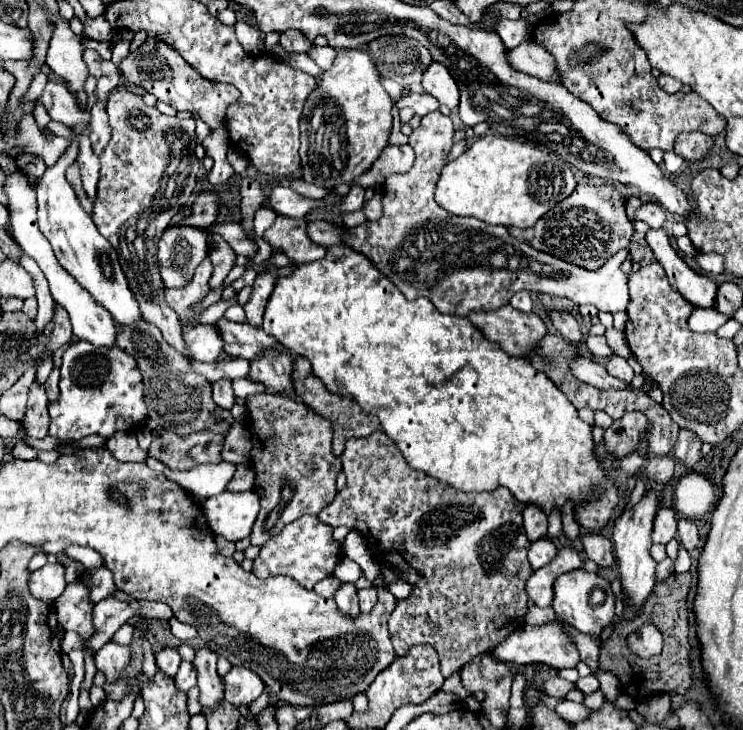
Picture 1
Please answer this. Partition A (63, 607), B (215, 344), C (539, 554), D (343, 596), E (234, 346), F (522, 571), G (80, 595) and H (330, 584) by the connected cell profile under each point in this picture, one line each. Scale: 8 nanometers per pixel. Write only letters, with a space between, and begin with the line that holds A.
A G
B
C
D
E
F
H

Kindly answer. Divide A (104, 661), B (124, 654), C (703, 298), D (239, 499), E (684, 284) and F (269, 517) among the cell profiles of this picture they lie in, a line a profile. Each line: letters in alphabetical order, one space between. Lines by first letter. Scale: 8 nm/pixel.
A B
C E
D
F

